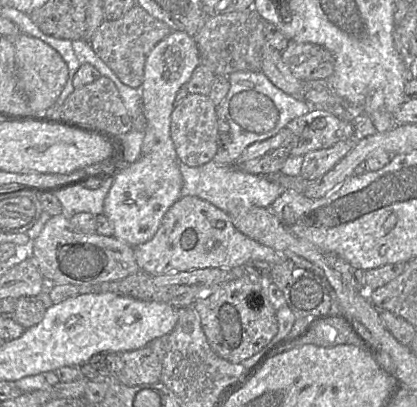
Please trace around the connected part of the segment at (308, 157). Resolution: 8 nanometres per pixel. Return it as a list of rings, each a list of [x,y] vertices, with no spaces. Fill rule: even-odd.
[[[356,138],[337,142],[333,146],[309,152],[303,156],[300,177],[314,181],[334,168],[355,146]]]

